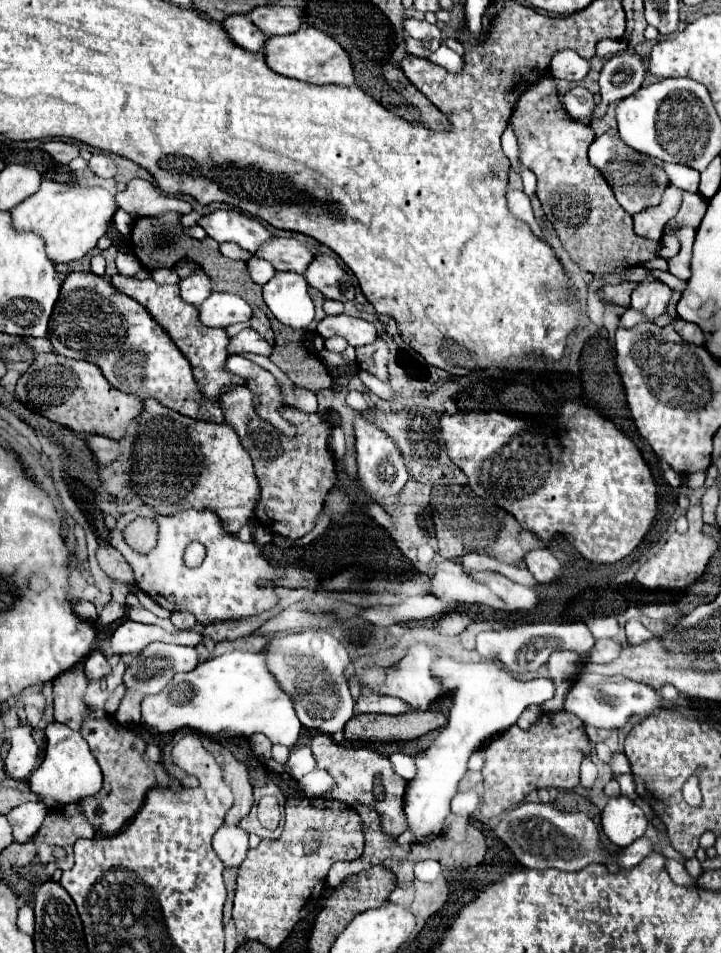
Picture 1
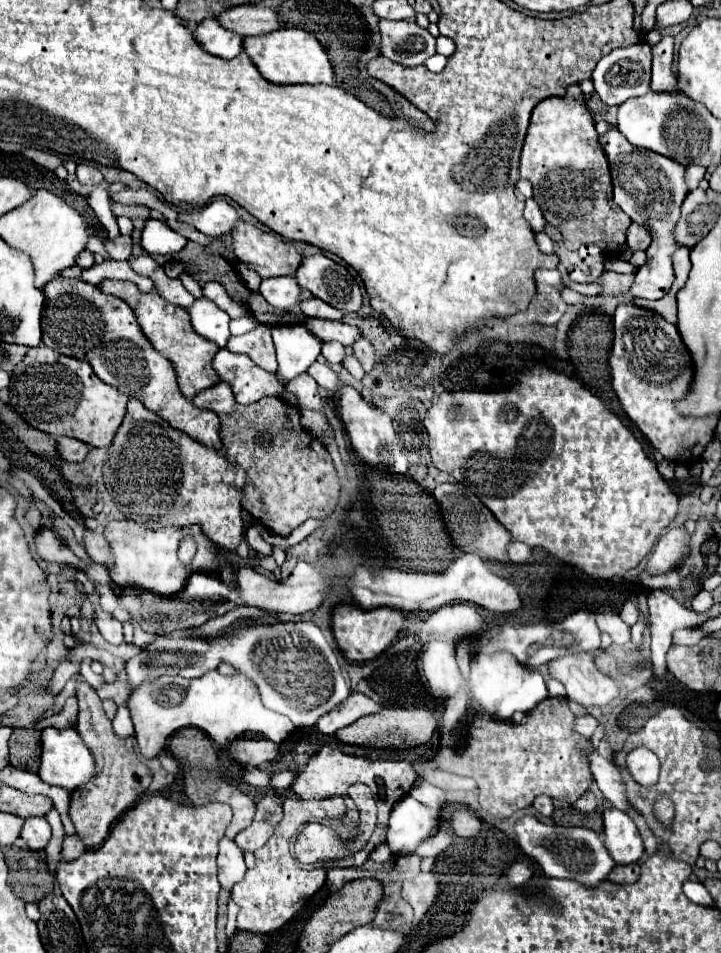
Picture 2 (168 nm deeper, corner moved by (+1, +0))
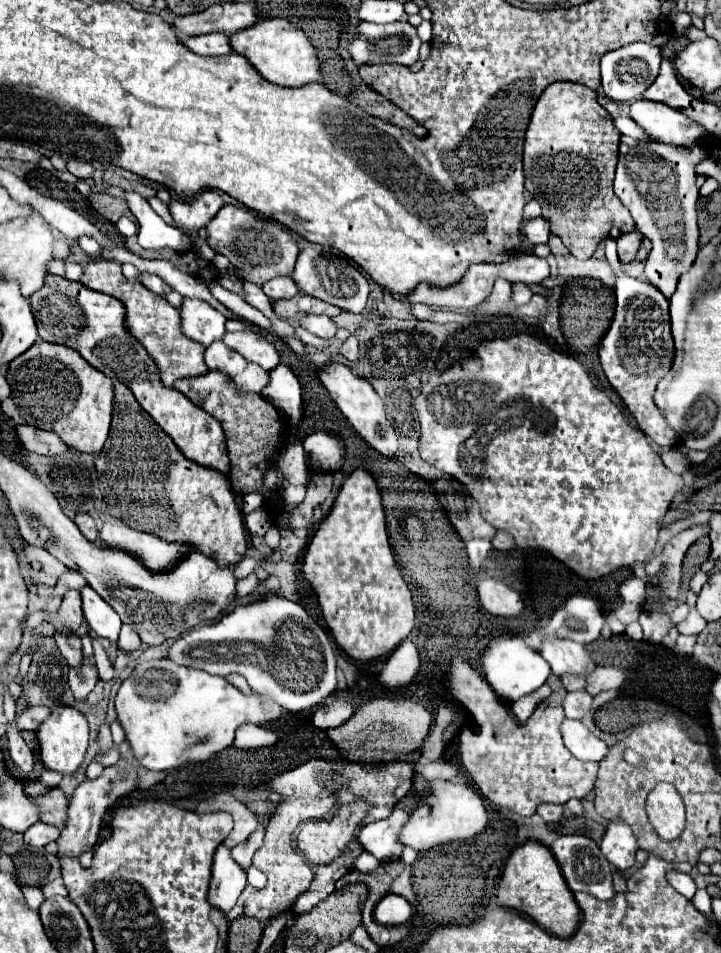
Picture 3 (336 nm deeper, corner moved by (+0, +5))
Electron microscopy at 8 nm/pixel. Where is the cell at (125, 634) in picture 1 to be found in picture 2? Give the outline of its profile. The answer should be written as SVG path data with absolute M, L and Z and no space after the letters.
M95 613L95 621L97 621L97 627L101 631L101 635L113 643L113 645L121 645L123 643L123 627L121 627L121 621L113 619L111 615L105 615L105 613Z

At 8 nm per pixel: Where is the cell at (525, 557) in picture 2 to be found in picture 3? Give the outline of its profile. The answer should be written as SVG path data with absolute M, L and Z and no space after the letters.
M498 530L492 540L492 546L496 550L510 550L514 546L514 538L510 538L510 534L506 530Z

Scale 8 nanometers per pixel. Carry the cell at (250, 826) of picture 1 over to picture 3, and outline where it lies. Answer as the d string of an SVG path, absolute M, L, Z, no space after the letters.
M260 824L258 830L256 830L246 842L238 844L238 846L232 850L232 858L242 866L242 870L248 870L248 868L250 868L254 852L262 846L262 838L264 838L264 826Z

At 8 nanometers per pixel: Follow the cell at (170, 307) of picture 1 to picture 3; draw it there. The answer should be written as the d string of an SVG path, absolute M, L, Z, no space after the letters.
M100 254L92 256L90 262L82 264L82 276L78 282L88 286L90 290L108 294L124 304L126 330L146 348L150 358L156 362L164 386L172 386L176 378L200 376L202 372L208 372L208 368L204 366L204 350L206 348L200 346L198 342L192 342L190 338L186 338L182 334L178 308L170 306L162 296L156 296L150 290L146 290L140 282L132 282L132 280L124 278L118 262L104 260Z

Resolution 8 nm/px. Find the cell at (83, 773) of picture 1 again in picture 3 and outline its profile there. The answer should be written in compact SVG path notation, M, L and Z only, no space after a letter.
M54 706L50 710L50 716L40 724L36 738L40 744L40 758L44 766L60 774L72 774L82 764L88 748L88 722L84 714L72 706Z

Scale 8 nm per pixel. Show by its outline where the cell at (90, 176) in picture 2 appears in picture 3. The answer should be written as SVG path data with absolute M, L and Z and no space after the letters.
M70 160L68 162L68 172L72 172L76 178L90 178L92 176L92 166L90 164L86 164L86 162L82 162L82 160Z

